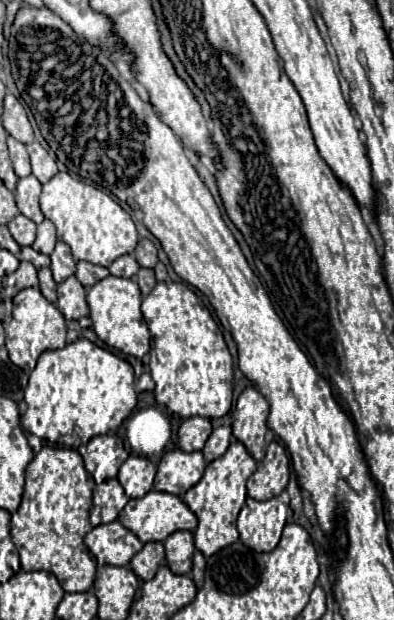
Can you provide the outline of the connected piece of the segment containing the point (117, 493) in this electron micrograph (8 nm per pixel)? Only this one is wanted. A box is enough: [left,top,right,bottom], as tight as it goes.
[90,479,127,525]

